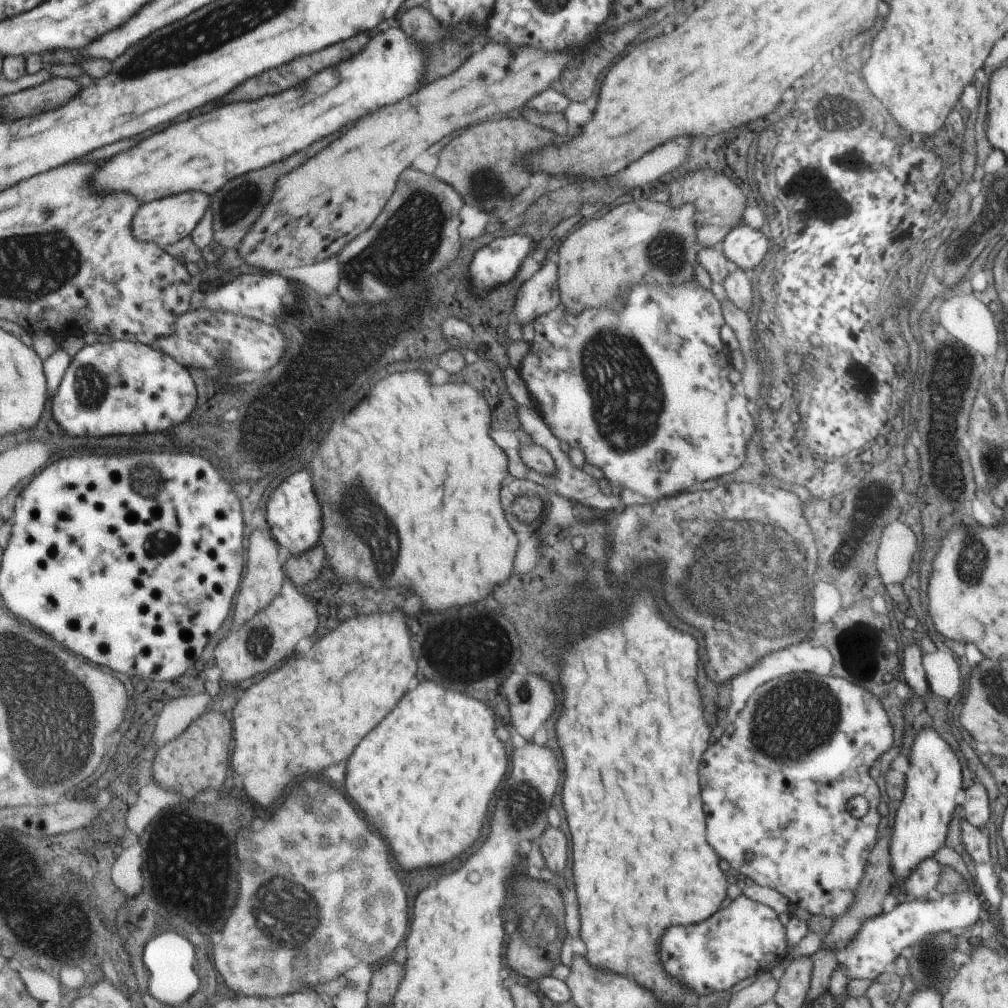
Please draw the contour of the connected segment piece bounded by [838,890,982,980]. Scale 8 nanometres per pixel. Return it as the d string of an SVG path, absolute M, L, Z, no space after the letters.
M974 891L960 894L942 895L938 901L918 902L907 900L904 903L889 902L884 912L867 920L857 932L856 938L842 951L838 967L849 979L869 978L891 971L894 960L907 946L914 947L928 934L942 931L953 932L955 928L970 930L979 920L982 899Z

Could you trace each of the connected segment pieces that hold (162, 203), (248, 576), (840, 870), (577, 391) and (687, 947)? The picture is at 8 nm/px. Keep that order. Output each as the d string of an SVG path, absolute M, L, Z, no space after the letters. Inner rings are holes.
M186 192L186 194L178 194L178 196L170 196L170 198L162 198L162 200L144 204L144 206L140 206L140 210L134 218L136 222L132 222L134 236L140 241L155 242L163 247L174 244L190 235L196 224L200 222L208 202L210 200L206 194Z
M256 529L249 538L246 568L243 568L243 575L237 590L236 606L234 606L233 620L238 628L254 618L257 612L263 611L272 599L276 598L286 580L286 573L282 570L282 563L279 559L280 546L270 531L265 529Z
M788 674L784 678L772 680L768 684L762 684L754 694L748 698L744 710L741 710L730 722L730 726L724 726L724 734L704 752L704 758L700 762L700 786L702 786L702 802L704 802L704 814L706 814L706 838L710 846L716 850L716 854L726 860L734 870L748 876L757 885L777 890L796 906L808 910L812 915L824 915L836 920L844 914L848 907L855 901L855 890L859 888L859 882L863 877L867 858L876 843L878 823L880 818L876 815L880 804L880 789L869 773L872 765L892 746L892 726L888 722L888 716L882 712L880 700L863 686L852 686L852 682L844 678L832 678L832 676L814 676L814 674ZM863 796L872 808L874 818L852 818L852 814L846 810L846 804L851 798ZM752 852L753 860L744 862L744 854Z
M693 279L674 287L633 283L626 294L627 298L620 309L586 309L576 317L560 304L554 310L539 316L533 322L535 337L530 344L532 347L523 358L518 373L530 394L536 398L538 413L559 441L568 442L571 448L580 448L585 462L600 468L606 476L606 482L614 482L624 490L628 488L632 492L640 492L652 500L662 500L676 492L688 490L694 484L702 484L706 480L714 480L738 470L744 464L746 446L754 436L754 420L748 410L748 400L735 393L736 386L728 379L728 372L733 365L730 350L721 339L722 328L726 327L725 320L721 304L711 290L706 290Z
M742 894L733 900L728 908L722 908L720 912L716 912L712 918L708 918L702 924L694 924L694 926L688 926L688 928L670 928L662 938L662 948L660 948L662 966L670 976L688 984L703 1001L712 998L717 992L730 990L741 980L746 980L750 976L774 968L777 963L780 963L787 956L789 948L787 930L780 923L777 915L777 912L769 906Z

